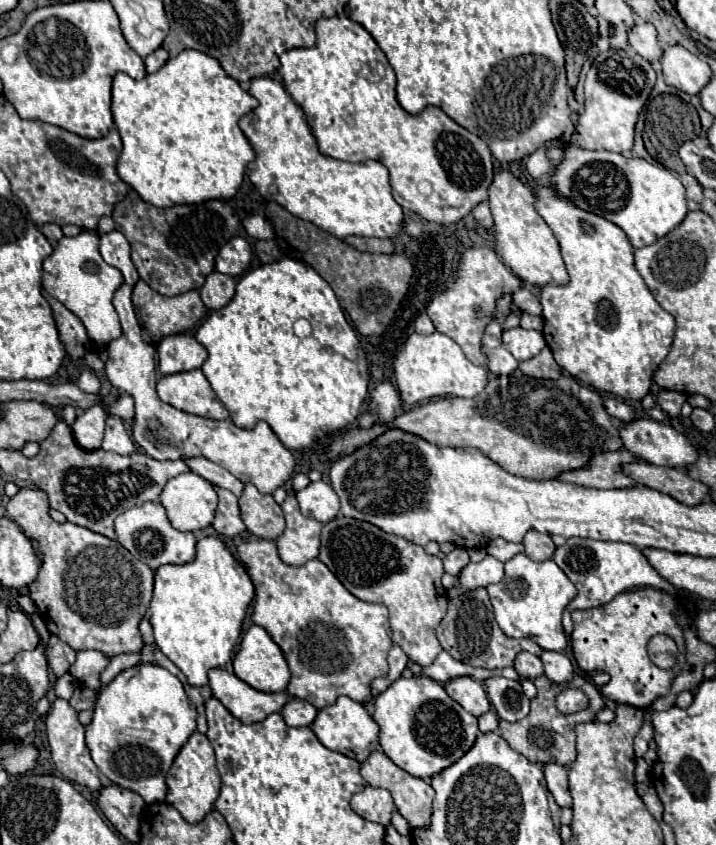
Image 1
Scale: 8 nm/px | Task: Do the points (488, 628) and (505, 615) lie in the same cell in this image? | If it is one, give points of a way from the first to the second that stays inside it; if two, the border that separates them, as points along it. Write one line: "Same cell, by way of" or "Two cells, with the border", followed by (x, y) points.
Two cells, with the border (486, 588), (493, 607), (494, 617), (500, 629), (512, 639), (532, 639), (543, 650)

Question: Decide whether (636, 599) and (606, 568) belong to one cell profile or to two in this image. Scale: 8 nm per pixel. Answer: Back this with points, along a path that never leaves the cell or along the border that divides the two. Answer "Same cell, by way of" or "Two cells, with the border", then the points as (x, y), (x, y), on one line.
Two cells, with the border (573, 612), (606, 605), (616, 595), (635, 588), (658, 588), (677, 597)

